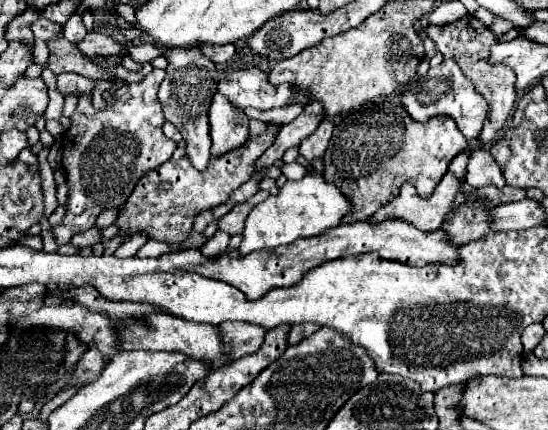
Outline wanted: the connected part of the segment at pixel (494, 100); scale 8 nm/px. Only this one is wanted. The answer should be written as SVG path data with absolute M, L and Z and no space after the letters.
M473 16L461 18L459 22L451 22L445 26L427 26L425 34L435 40L437 50L443 54L443 58L451 58L459 64L459 68L463 70L467 80L471 80L475 90L487 100L489 114L487 114L487 120L483 124L483 130L481 130L477 142L479 142L479 148L493 146L493 142L497 140L501 128L505 126L505 122L507 122L507 118L515 106L515 98L517 98L513 70L507 66L491 66L487 62L489 48L491 48L491 44L495 44L495 34Z

